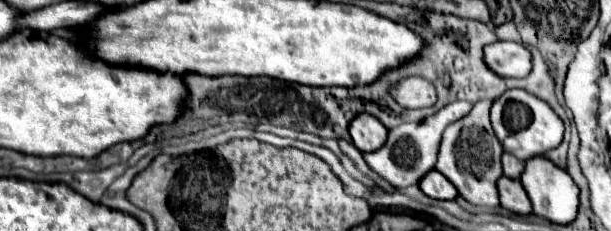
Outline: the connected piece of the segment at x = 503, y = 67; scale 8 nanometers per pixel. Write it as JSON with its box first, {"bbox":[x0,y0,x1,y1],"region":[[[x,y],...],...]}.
{"bbox":[483,41,531,77],"region":[[[513,41],[485,45],[483,61],[499,77],[525,77],[531,71],[531,53],[525,45]]]}

